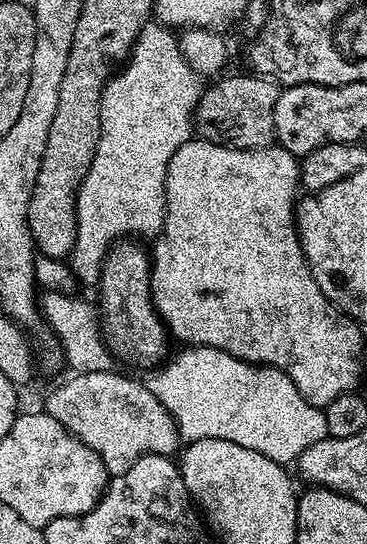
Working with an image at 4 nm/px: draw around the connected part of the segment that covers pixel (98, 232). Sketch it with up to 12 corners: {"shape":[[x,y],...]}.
{"shape":[[148,22],[103,88],[69,263],[154,238],[204,81]]}

